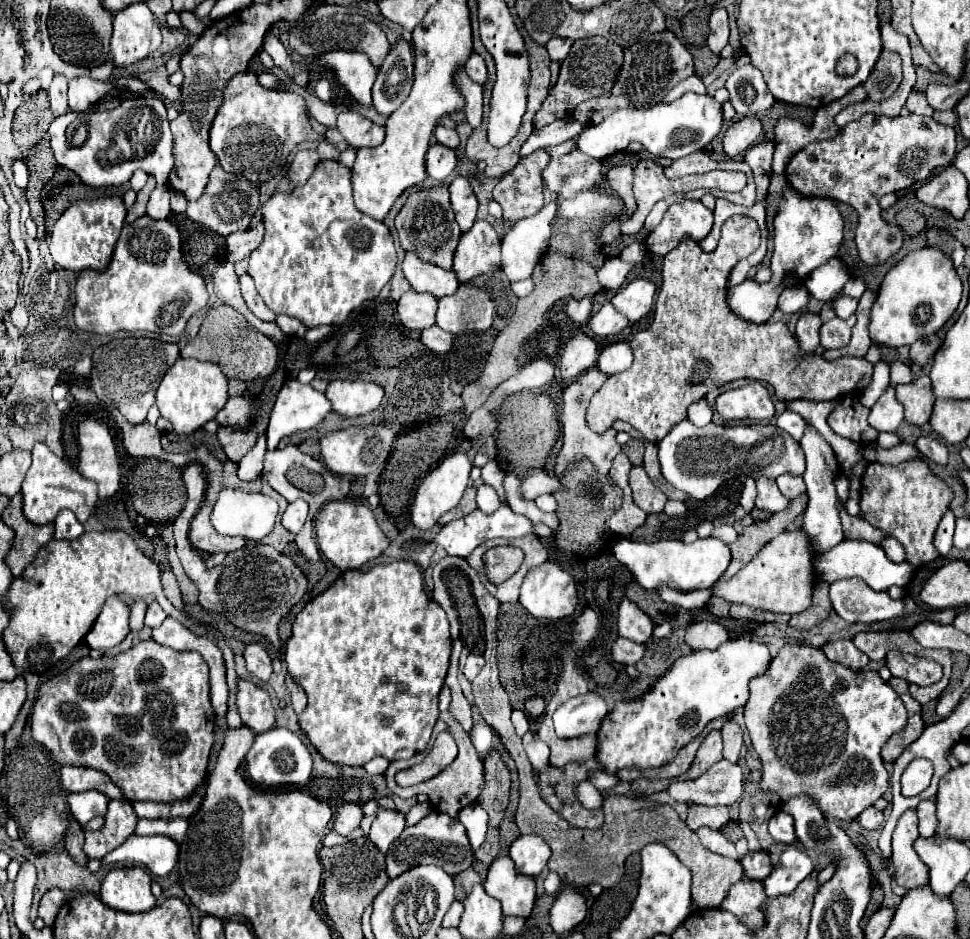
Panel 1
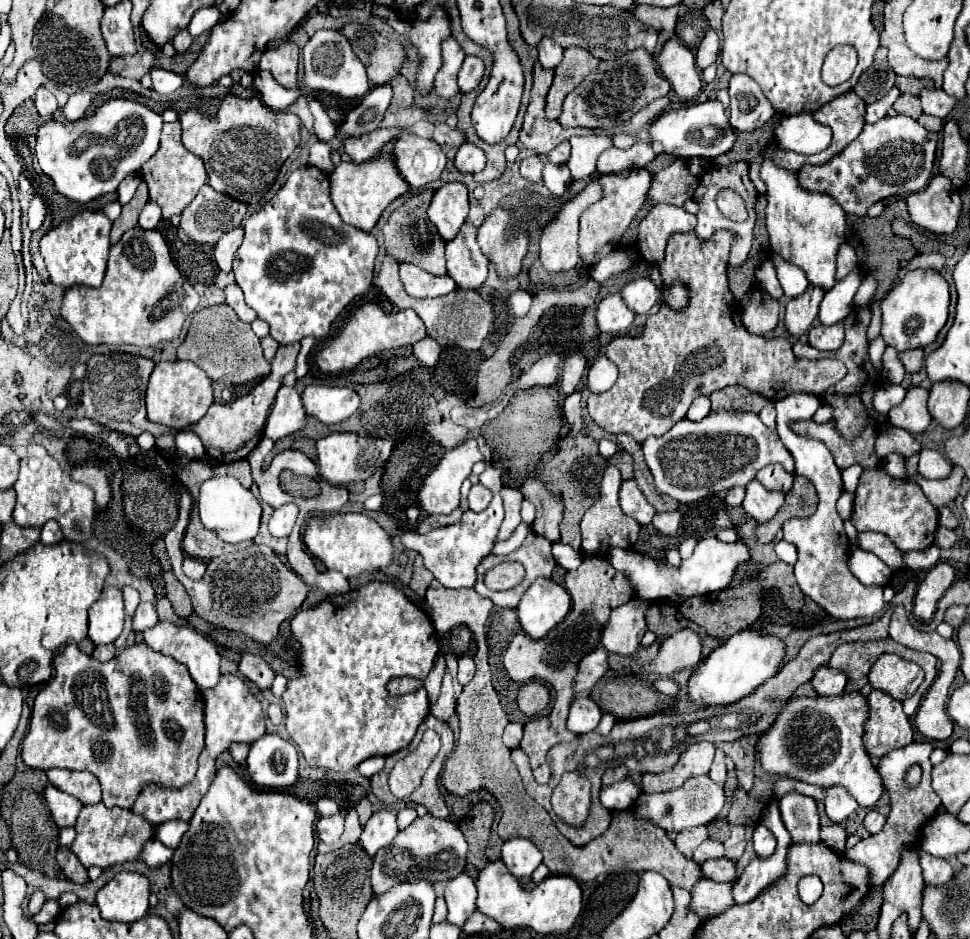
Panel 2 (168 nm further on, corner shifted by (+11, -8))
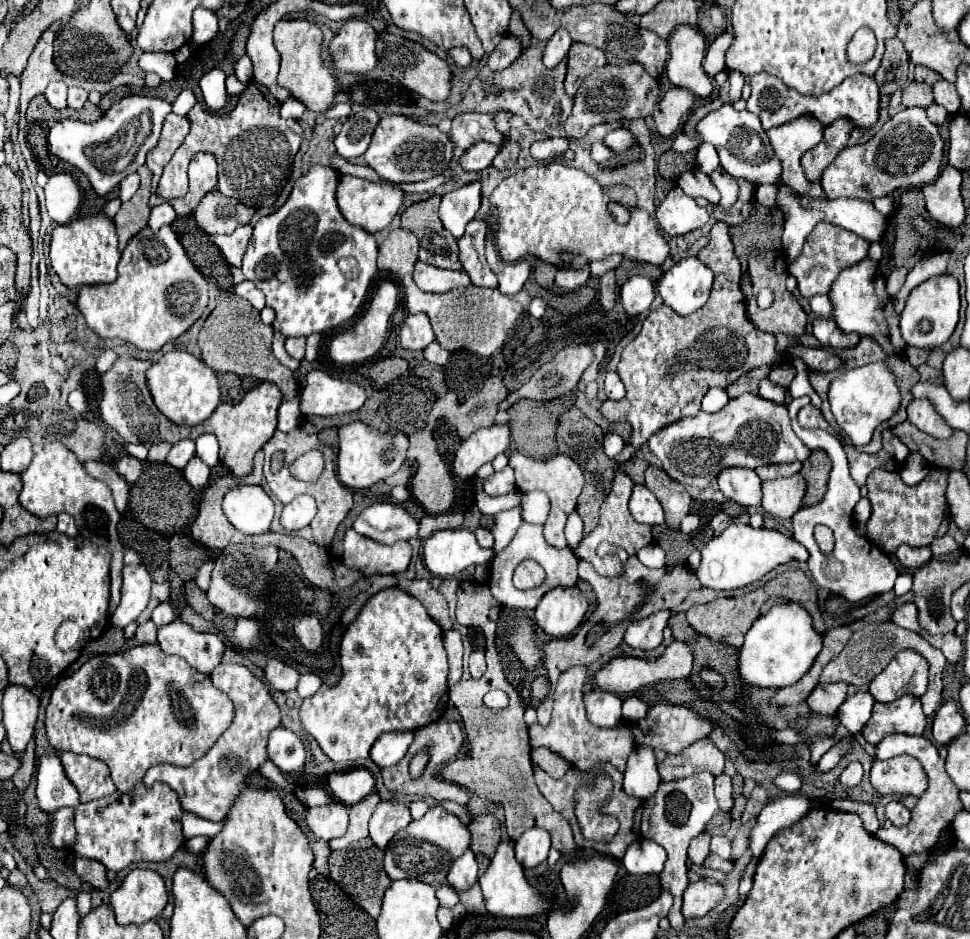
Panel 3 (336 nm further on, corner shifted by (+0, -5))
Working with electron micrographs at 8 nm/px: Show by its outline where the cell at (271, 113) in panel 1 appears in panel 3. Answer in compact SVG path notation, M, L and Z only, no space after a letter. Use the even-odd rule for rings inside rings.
M251 82L251 86L239 96L239 104L231 114L223 116L201 116L203 128L191 128L183 146L175 152L171 162L165 166L163 176L159 180L157 194L165 200L173 200L187 193L189 188L189 158L197 152L211 152L219 164L219 190L225 196L237 198L245 206L253 208L269 208L279 192L283 190L289 174L293 158L303 142L303 128L297 120L283 120L279 116L279 102L273 94L261 86Z

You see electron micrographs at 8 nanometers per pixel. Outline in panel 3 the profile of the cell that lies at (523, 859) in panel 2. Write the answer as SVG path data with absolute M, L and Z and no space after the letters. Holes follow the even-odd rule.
M531 828L523 832L519 840L515 840L515 856L525 868L535 868L541 862L545 862L549 848L551 848L549 832L541 828Z

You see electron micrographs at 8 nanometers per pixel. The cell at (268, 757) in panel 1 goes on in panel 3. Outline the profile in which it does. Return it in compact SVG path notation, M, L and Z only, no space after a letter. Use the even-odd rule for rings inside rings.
M281 726L271 732L269 744L267 744L267 754L269 754L269 760L283 774L303 770L305 760L307 760L301 738L295 732L291 732L287 728L281 728Z

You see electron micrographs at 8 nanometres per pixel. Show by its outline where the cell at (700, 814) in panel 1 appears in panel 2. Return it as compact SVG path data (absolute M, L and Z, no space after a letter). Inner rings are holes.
M700 825L700 827L694 827L694 829L680 831L680 833L676 835L674 843L676 843L678 851L680 851L684 857L690 859L692 853L694 853L694 849L696 849L696 845L700 845L706 837L708 837L708 829L706 829L704 825Z

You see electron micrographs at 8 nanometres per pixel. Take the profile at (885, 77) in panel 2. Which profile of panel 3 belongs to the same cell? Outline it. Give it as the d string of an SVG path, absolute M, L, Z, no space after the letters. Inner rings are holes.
M897 38L885 42L883 60L879 70L875 72L877 86L881 86L881 94L893 94L905 86L907 66L909 66L909 58L903 44Z

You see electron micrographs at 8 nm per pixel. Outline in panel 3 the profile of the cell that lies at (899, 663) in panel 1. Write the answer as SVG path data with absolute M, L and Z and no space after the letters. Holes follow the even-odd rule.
M901 650L889 666L871 680L869 692L877 702L893 702L905 694L923 696L927 690L927 678L927 660L919 652Z

